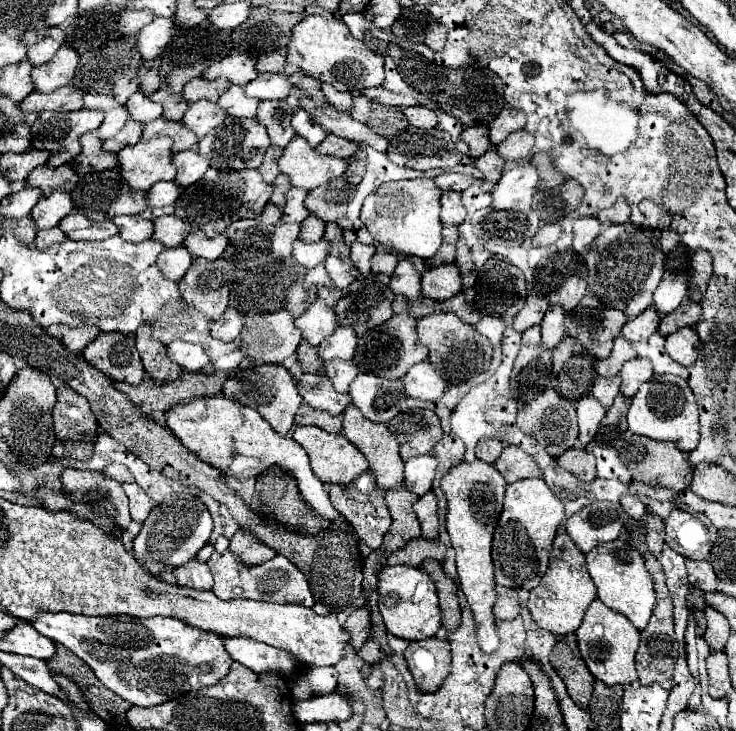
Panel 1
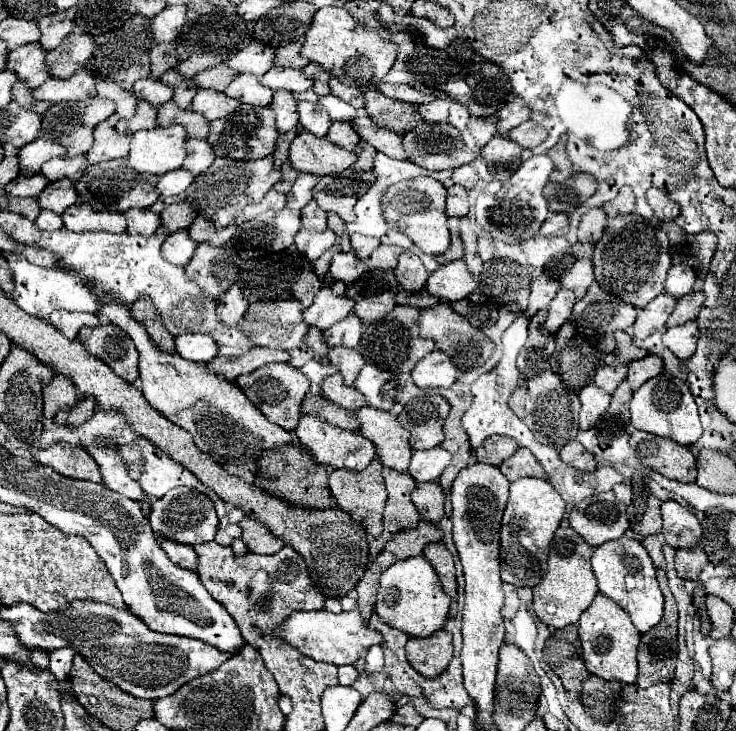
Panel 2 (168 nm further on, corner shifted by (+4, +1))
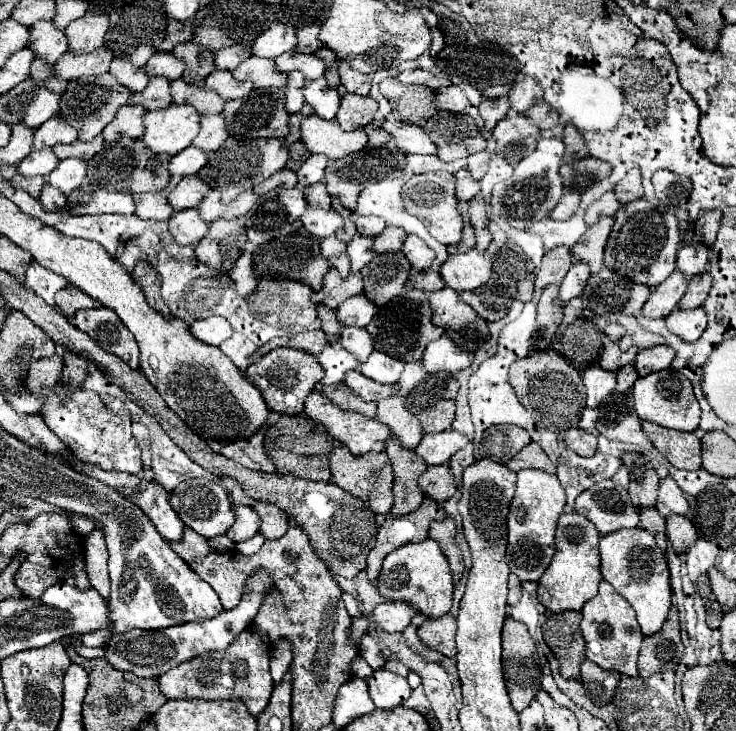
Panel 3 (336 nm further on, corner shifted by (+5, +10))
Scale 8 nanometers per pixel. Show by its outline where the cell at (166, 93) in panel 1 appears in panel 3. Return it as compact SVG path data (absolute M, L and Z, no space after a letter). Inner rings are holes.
M193 42L175 46L173 56L181 58L181 62L185 62L183 80L189 82L189 84L201 84L215 70L211 50L207 50L203 46L197 46Z

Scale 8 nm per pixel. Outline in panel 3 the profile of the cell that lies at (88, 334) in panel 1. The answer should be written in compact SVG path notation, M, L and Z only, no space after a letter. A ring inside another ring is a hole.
M71 284L55 294L55 304L65 318L73 318L73 314L77 310L87 310L87 308L99 308L101 306L97 300L93 300L83 290L79 290Z

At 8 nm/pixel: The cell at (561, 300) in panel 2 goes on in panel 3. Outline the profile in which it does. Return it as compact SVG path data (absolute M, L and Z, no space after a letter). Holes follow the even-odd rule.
M575 260L571 264L571 270L567 272L567 276L563 278L563 282L559 286L559 300L569 302L571 298L577 298L583 292L587 278L589 278L589 266L585 262Z

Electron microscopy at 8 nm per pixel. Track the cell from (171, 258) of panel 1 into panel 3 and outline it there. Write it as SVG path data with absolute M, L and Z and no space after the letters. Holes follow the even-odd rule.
M197 208L191 210L181 210L175 212L169 218L169 232L173 236L173 240L177 240L183 246L195 246L205 234L207 234L209 226L199 218Z

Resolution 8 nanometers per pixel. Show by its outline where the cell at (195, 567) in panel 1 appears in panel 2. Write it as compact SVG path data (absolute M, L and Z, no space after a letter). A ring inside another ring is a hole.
M162 539L160 545L174 563L178 563L180 567L192 569L192 571L196 569L196 555L194 555L194 549L190 545L182 545L182 543L172 541L172 539Z

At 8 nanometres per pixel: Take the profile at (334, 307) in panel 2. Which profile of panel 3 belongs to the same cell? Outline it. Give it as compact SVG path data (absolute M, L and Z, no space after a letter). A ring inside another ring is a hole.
M329 270L323 278L323 288L313 294L313 300L319 304L323 302L325 306L329 306L331 310L339 308L347 298L361 294L363 292L363 280L361 274L349 274L349 278L341 278L337 270Z

